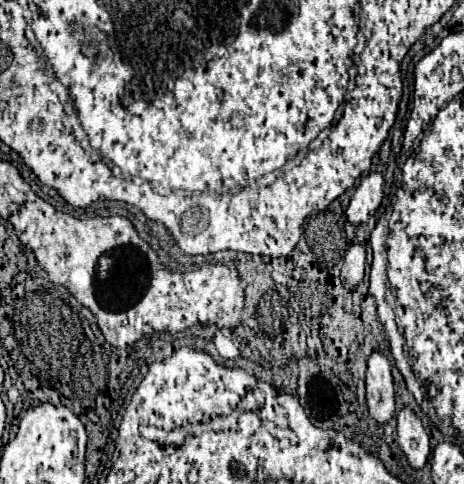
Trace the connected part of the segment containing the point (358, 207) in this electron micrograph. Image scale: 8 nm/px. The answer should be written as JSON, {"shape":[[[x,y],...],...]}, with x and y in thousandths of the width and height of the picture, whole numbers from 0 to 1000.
{"shape":[[[802,355],[776,376],[776,384],[767,388],[767,397],[754,413],[754,426],[746,434],[750,455],[759,463],[793,459],[806,446],[806,438],[815,434],[823,409],[828,409],[828,384],[832,384],[832,376],[819,355]]]}

